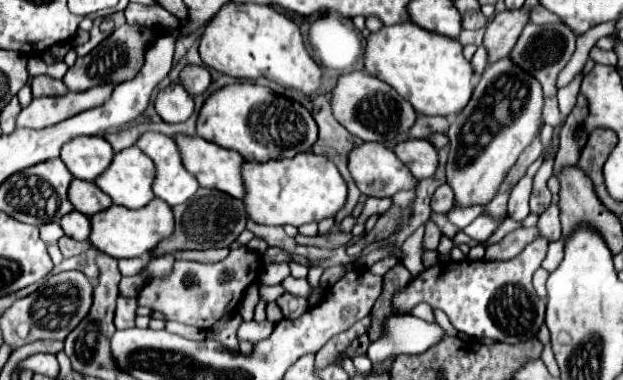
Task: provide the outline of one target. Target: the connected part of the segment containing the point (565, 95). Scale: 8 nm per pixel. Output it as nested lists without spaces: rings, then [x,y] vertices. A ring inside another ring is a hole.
[[[577,75],[567,87],[559,89],[559,111],[563,113],[563,117],[567,117],[575,105],[575,99],[577,99],[577,93],[579,93],[579,85],[581,85],[581,75]]]

